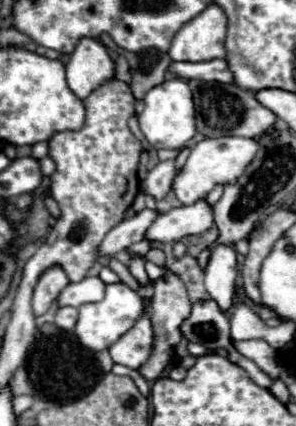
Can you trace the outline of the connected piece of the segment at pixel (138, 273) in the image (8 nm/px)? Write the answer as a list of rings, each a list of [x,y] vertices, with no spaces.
[[[133,258],[131,260],[131,274],[133,274],[133,278],[141,284],[141,286],[149,286],[149,278],[147,278],[147,274],[145,274],[145,268],[143,268],[143,264],[145,264],[145,260],[141,260],[141,258]]]

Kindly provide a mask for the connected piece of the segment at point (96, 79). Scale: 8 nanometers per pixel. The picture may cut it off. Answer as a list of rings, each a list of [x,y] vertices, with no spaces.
[[[83,38],[67,62],[67,82],[83,100],[103,82],[115,78],[115,62],[107,48],[93,38]]]

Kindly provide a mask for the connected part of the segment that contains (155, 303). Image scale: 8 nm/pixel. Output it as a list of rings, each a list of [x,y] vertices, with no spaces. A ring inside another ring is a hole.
[[[165,270],[165,276],[155,280],[153,282],[153,298],[151,298],[151,304],[149,304],[149,316],[151,316],[151,322],[153,322],[153,332],[155,332],[155,340],[153,340],[153,352],[151,352],[151,358],[139,368],[139,372],[147,378],[147,380],[157,380],[163,372],[163,368],[169,364],[171,360],[171,352],[175,348],[175,344],[179,342],[181,338],[181,322],[189,316],[191,312],[191,300],[187,296],[187,290],[185,290],[185,284],[181,282],[181,278],[171,272],[171,270]]]

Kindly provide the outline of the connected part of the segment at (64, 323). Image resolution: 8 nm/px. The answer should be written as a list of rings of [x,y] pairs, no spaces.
[[[61,306],[55,312],[55,324],[59,328],[63,328],[63,330],[73,330],[75,328],[75,322],[77,322],[77,316],[79,316],[79,310],[77,308]]]

